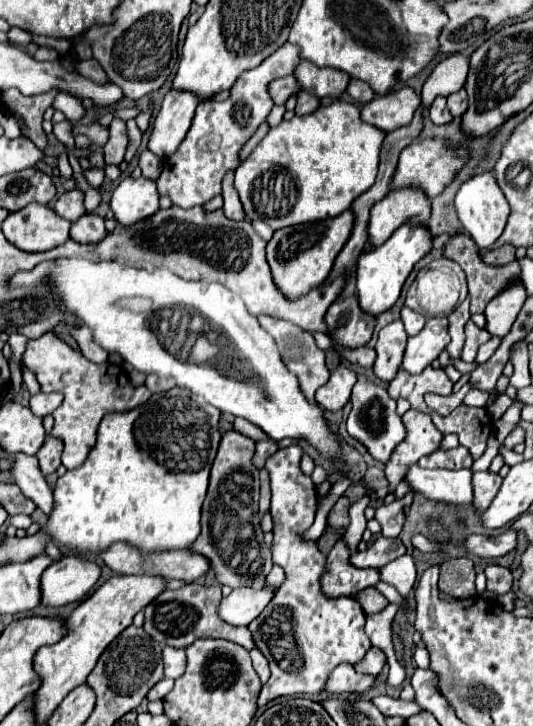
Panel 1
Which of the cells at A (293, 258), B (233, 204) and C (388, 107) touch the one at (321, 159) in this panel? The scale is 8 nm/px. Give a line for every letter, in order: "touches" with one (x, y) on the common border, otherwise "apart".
A: touches (317, 220)
B: touches (236, 190)
C: touches (369, 123)

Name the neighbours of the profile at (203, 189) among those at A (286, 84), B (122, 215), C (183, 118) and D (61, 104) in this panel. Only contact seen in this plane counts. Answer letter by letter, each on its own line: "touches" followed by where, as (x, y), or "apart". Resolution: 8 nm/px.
A: touches (273, 81)
B: touches (157, 188)
C: touches (186, 132)
D: apart

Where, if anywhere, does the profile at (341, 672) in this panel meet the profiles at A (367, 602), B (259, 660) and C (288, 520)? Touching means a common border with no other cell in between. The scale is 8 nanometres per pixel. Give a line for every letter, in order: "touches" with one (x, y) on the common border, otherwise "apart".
A: apart
B: apart
C: touches (332, 671)

